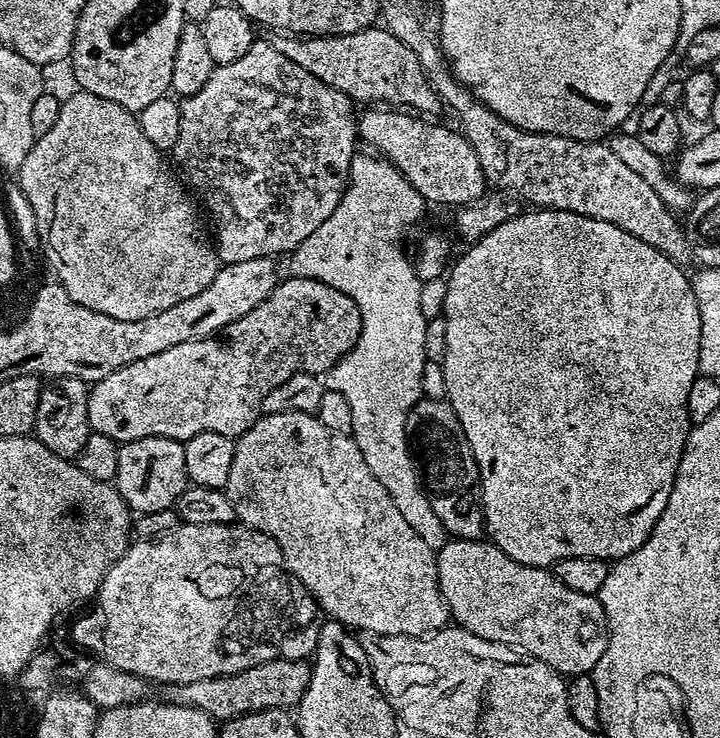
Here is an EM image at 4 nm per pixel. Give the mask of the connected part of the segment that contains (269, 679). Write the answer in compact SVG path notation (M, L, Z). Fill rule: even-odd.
M275 658L264 664L244 668L229 676L202 678L202 682L169 684L167 699L173 704L185 704L197 708L217 722L233 720L247 712L261 712L267 708L292 710L306 694L306 686L312 677L312 666L308 660L286 660Z

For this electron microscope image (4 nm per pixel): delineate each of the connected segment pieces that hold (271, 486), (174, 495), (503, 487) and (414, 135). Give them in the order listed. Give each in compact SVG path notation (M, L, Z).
M287 412L286 414L261 415L250 430L243 432L236 440L234 463L230 465L230 478L226 482L224 491L230 502L234 502L234 510L239 523L245 528L253 528L278 542L280 559L283 567L298 581L299 587L308 591L320 603L325 617L340 621L341 624L360 632L373 632L383 636L427 636L429 632L436 632L449 623L448 607L440 593L438 570L436 569L436 552L402 519L402 513L394 506L390 494L378 478L374 478L370 466L366 466L366 458L362 458L362 450L358 450L356 441L351 435L343 436L334 430L326 430L322 422L311 412Z
M151 436L131 440L129 444L120 444L114 487L133 513L153 512L173 507L189 484L184 446L181 441Z
M553 208L521 211L520 215L502 222L502 226L490 230L490 234L486 234L481 240L475 241L471 246L465 248L468 249L461 254L460 261L456 260L451 265L446 276L448 289L444 292L444 309L442 309L442 315L446 322L446 354L444 355L443 367L446 390L448 391L447 401L454 406L454 414L458 414L458 422L462 422L462 431L466 433L466 442L470 442L474 462L480 471L478 499L484 510L484 527L487 539L496 544L498 550L502 550L502 554L506 554L514 562L522 562L526 566L534 566L535 568L551 569L552 565L566 558L593 556L605 562L615 562L626 558L626 554L634 554L634 550L638 550L638 546L642 546L642 542L646 542L650 530L654 530L658 518L666 510L666 502L670 502L670 490L674 486L678 462L684 453L684 443L690 427L686 398L690 395L691 384L700 375L698 354L702 342L702 318L698 310L698 302L694 298L689 273L684 273L685 269L681 265L675 264L670 257L659 252L654 246L646 246L646 242L634 238L634 234L630 234L626 230L618 230L618 226L610 226L610 222L586 218L582 214L574 214L573 212L559 212Z
M372 106L367 109L369 112L365 116L361 115L358 120L358 136L361 141L364 140L369 144L371 151L373 153L379 154L384 157L384 159L389 160L390 163L401 172L402 175L420 194L424 196L425 201L429 205L432 204L456 204L455 206L463 206L465 204L472 204L475 200L479 200L481 196L484 195L486 191L486 181L484 175L482 174L482 162L478 162L478 154L474 154L474 146L470 146L470 142L465 138L455 127L447 128L444 124L432 124L431 119L425 118L419 114L413 114L407 110L389 110L384 106Z

